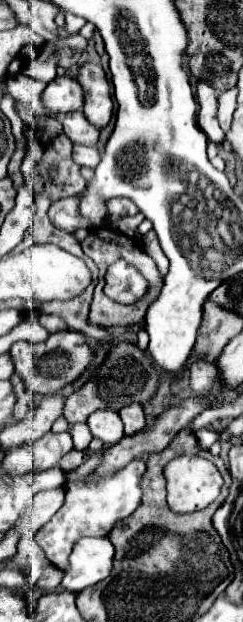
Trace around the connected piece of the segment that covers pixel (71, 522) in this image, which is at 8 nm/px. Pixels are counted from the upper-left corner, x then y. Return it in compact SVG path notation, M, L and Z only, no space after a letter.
M135 458L131 464L123 466L119 472L113 472L109 480L93 480L93 482L69 482L65 486L65 504L57 510L57 514L39 528L35 540L43 548L47 560L63 570L67 566L67 556L73 544L83 536L107 536L111 528L131 516L143 498L141 478L145 474L145 462Z

